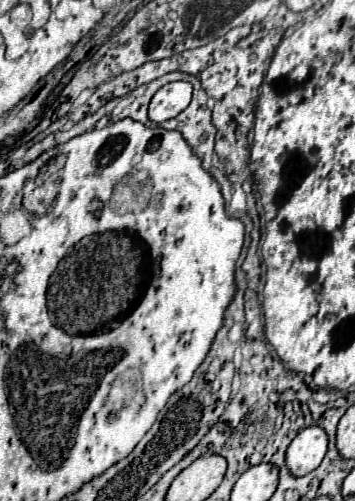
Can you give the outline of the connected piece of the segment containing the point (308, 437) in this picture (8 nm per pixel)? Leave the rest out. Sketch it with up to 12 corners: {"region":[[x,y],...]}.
{"region":[[320,426],[298,432],[286,450],[292,476],[316,470],[328,436]]}

